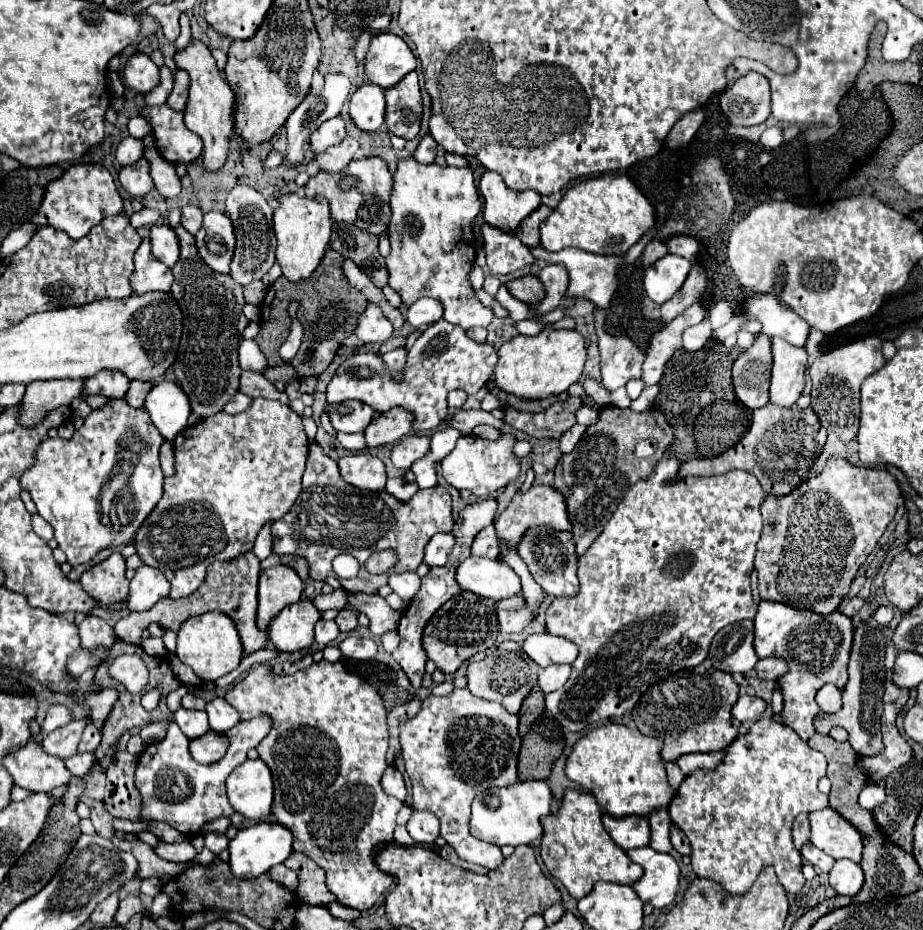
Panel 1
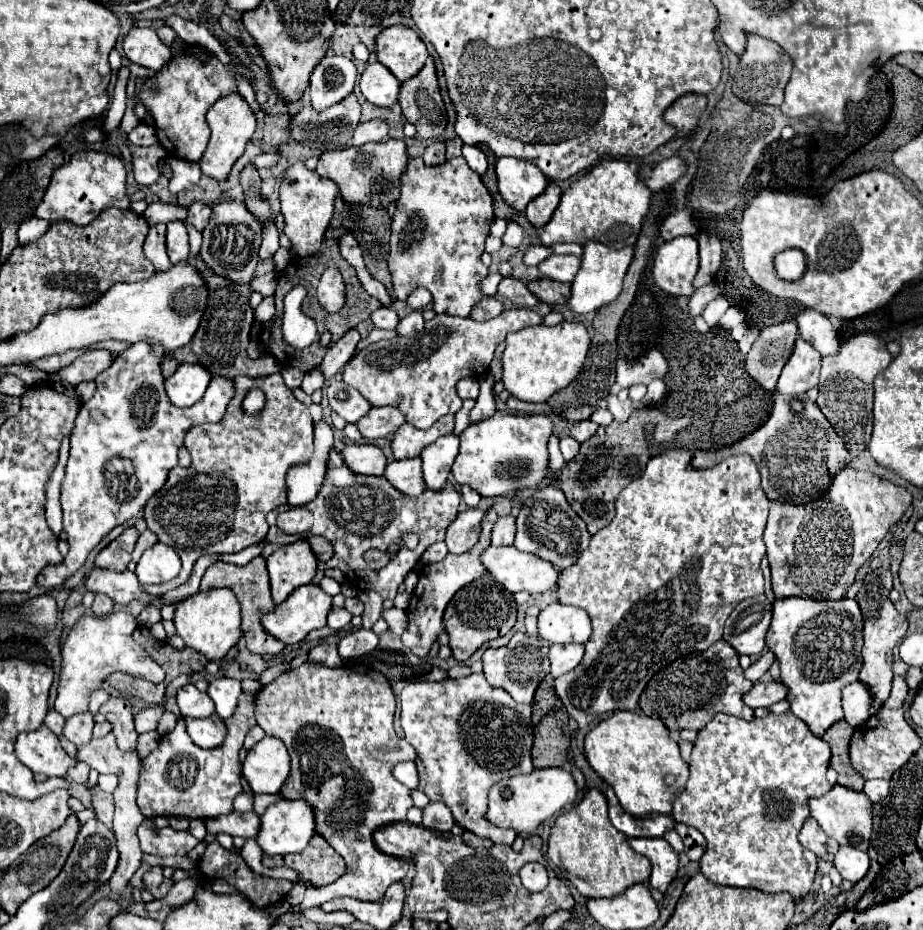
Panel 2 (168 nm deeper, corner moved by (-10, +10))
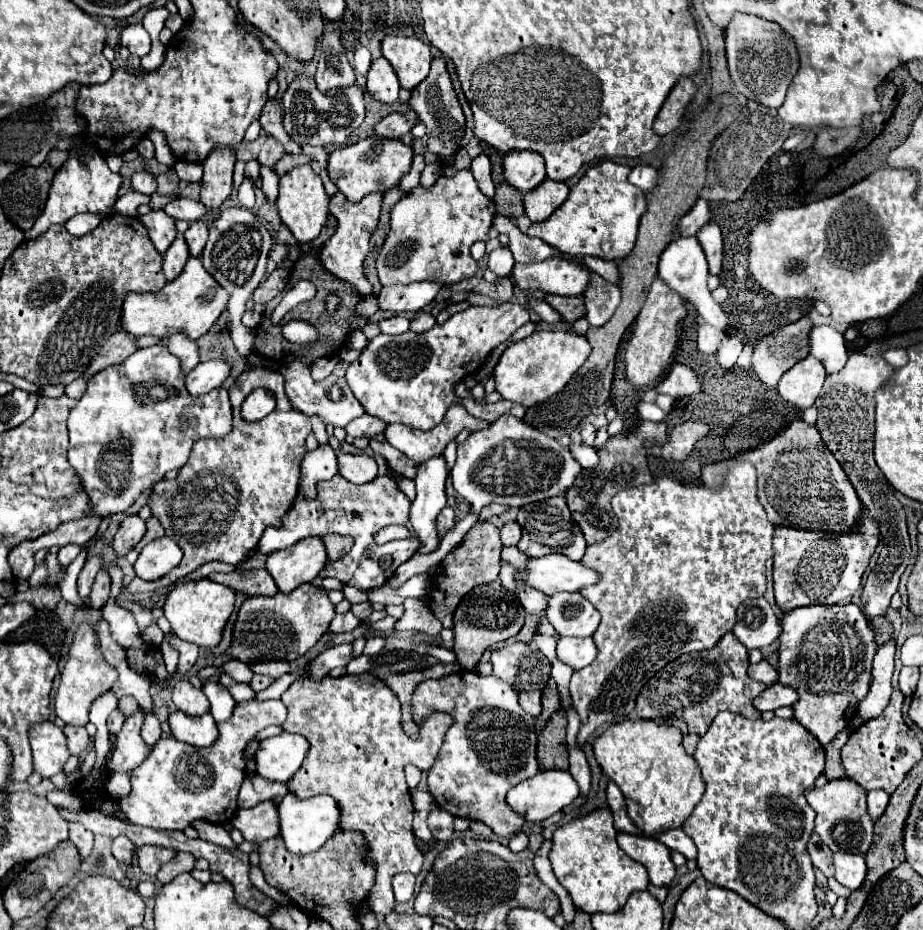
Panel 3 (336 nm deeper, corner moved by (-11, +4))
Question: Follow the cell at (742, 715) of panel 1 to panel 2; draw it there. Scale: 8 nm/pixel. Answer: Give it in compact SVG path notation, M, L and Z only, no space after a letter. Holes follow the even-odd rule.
M757 682L753 684L753 688L743 696L745 704L751 708L769 708L771 704L785 700L787 696L787 688L781 682Z

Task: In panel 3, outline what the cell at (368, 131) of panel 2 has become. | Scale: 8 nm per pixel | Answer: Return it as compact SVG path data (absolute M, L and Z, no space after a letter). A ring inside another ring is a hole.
M392 112L374 126L374 134L382 136L382 138L404 138L414 128L416 122L418 122L418 118L412 118L412 116L408 118L406 114Z

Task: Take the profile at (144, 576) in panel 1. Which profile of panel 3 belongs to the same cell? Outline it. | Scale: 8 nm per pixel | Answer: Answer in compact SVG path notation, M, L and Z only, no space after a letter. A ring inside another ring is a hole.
M162 536L144 546L134 564L134 570L144 580L158 580L174 566L178 566L180 560L182 560L180 546L172 538Z

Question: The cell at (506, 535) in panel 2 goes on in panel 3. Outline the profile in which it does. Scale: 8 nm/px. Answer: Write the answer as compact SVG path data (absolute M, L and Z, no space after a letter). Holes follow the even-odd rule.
M506 522L500 530L502 544L506 544L506 546L516 546L520 542L520 536L522 536L522 530L520 530L518 522Z

